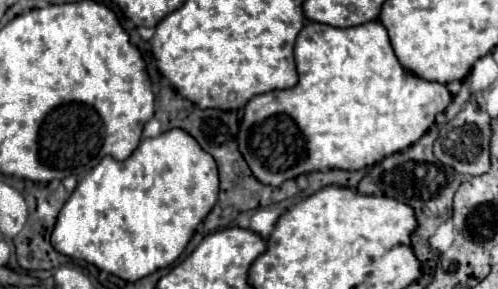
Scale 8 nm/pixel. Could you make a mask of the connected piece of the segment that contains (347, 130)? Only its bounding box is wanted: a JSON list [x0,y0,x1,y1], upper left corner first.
[239,20,453,186]

